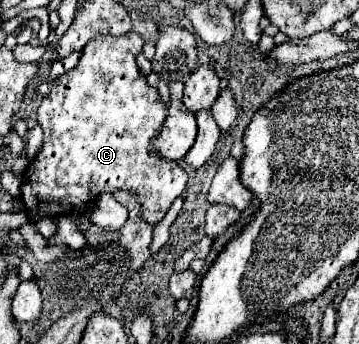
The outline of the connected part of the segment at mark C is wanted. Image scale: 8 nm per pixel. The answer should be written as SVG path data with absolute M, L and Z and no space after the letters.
M132 31L129 32L129 34L123 34L123 36L101 35L97 36L97 38L93 38L93 40L89 40L87 46L83 48L83 54L81 54L81 58L79 58L79 64L77 64L73 70L65 72L65 74L59 78L57 86L51 88L49 96L43 98L43 102L41 102L41 106L39 106L39 110L37 110L37 120L39 120L39 124L41 124L41 128L43 128L43 148L41 148L39 156L27 166L27 170L25 170L25 182L23 182L23 186L21 186L21 198L23 198L25 208L27 208L29 214L31 214L31 220L45 218L45 216L67 214L67 212L71 212L71 210L77 208L77 206L93 204L103 192L113 192L115 188L127 188L127 190L133 190L133 192L139 194L139 200L141 200L141 206L143 206L143 210L141 210L143 220L147 220L149 224L157 224L157 222L165 216L165 212L169 210L171 202L185 190L187 172L185 172L177 162L167 162L167 160L159 158L157 154L151 154L151 148L149 148L149 146L151 146L151 140L161 132L161 124L165 122L167 110L165 110L165 106L161 104L161 98L159 98L157 88L151 88L151 86L147 84L147 78L141 74L141 70L139 70L139 66L137 66L137 54L141 52L141 48L143 48L143 36Z

